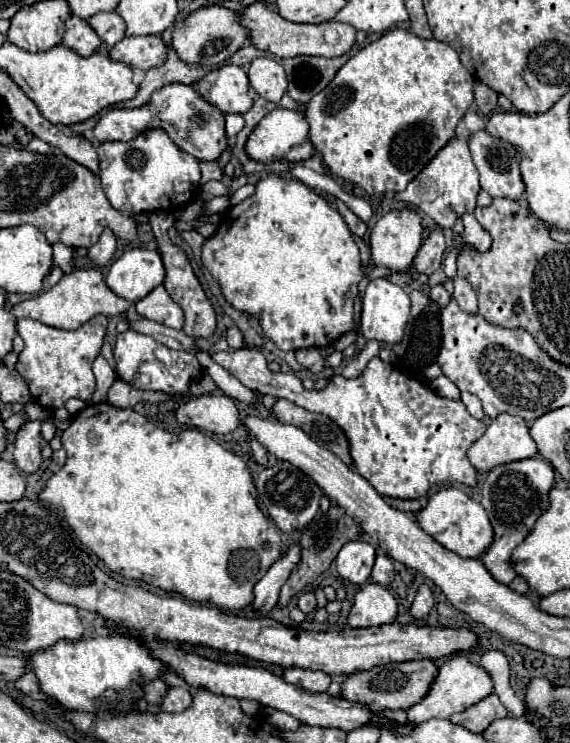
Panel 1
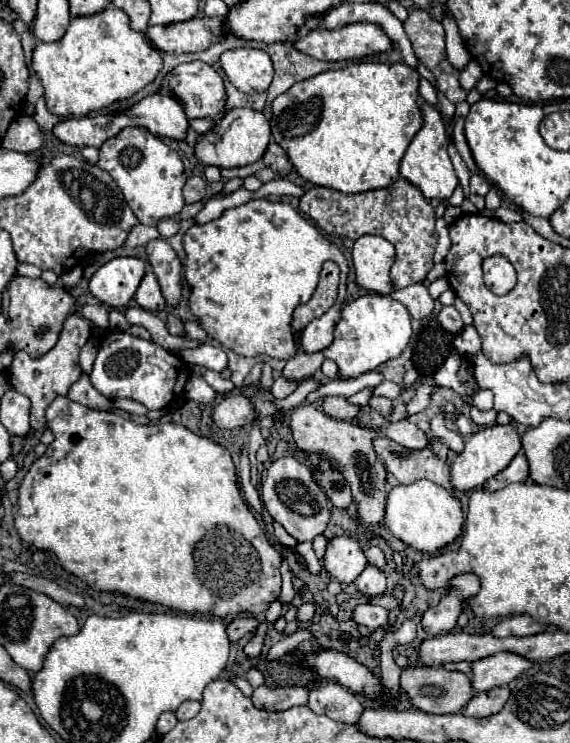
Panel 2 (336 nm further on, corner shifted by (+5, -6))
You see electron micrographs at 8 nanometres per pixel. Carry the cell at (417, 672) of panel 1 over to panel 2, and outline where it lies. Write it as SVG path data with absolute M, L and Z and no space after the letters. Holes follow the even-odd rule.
M409 667L401 671L401 691L409 697L409 703L423 711L433 715L445 715L445 713L459 713L467 701L475 695L471 681L465 673L457 671L445 671L441 667Z

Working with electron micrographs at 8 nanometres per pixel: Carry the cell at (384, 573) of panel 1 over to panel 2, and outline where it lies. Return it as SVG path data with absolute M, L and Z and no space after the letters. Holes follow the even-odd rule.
M371 547L365 555L367 555L369 565L375 565L377 569L385 569L385 555L383 555L383 551L379 547Z

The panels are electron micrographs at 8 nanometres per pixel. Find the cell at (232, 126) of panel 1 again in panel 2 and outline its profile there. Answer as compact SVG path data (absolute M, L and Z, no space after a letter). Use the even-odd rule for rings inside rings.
M191 119L191 121L189 121L189 127L203 135L203 133L215 129L215 121L213 121L213 119Z

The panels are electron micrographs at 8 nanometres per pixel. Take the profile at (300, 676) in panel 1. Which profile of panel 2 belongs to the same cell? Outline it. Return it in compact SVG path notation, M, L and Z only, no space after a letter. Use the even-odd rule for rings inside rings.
M329 683L309 693L309 709L313 713L327 715L333 721L357 723L363 711L363 705L351 691L343 689L343 685Z

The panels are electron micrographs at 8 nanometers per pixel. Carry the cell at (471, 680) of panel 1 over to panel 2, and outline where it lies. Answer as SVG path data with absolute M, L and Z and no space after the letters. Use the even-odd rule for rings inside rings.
M495 653L491 657L471 663L471 685L475 693L489 691L499 685L509 685L525 669L531 667L531 661L513 655L513 653Z

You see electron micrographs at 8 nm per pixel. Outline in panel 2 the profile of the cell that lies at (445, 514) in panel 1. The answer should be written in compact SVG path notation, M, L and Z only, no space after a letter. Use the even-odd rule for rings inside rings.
M421 479L411 485L397 485L387 495L385 525L397 539L401 539L405 545L413 549L437 553L439 549L451 545L463 533L463 521L465 517L461 501L433 481Z

